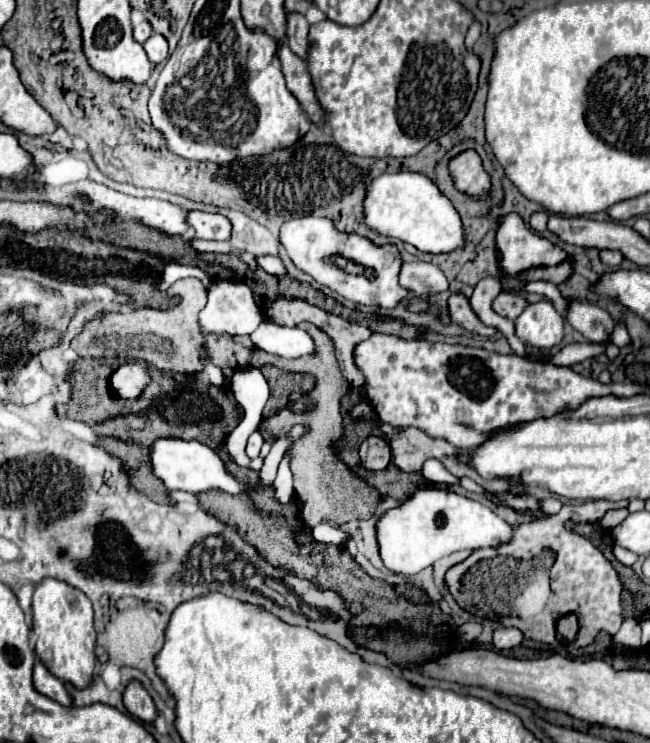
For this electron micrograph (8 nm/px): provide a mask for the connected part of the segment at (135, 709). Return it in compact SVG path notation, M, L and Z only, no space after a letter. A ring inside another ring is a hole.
M131 680L123 690L123 704L129 714L143 722L155 720L155 704L139 680Z

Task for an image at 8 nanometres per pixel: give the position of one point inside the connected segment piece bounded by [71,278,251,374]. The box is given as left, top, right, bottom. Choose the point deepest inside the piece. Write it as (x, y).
(170, 339)

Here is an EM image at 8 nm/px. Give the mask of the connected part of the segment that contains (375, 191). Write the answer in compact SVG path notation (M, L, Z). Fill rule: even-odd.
M397 172L381 174L367 188L365 224L389 238L413 244L421 252L449 252L463 240L461 218L439 188L423 174Z

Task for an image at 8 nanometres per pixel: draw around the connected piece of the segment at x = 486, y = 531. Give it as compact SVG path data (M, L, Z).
M417 488L413 494L401 502L401 506L395 506L381 514L381 518L375 524L377 532L377 544L379 554L387 570L403 576L413 576L421 572L423 568L429 568L433 562L437 562L443 556L449 556L459 550L475 550L483 546L499 546L501 542L511 540L511 526L501 520L493 510L483 506L477 500L469 500L461 494L455 494L451 490L441 488Z

